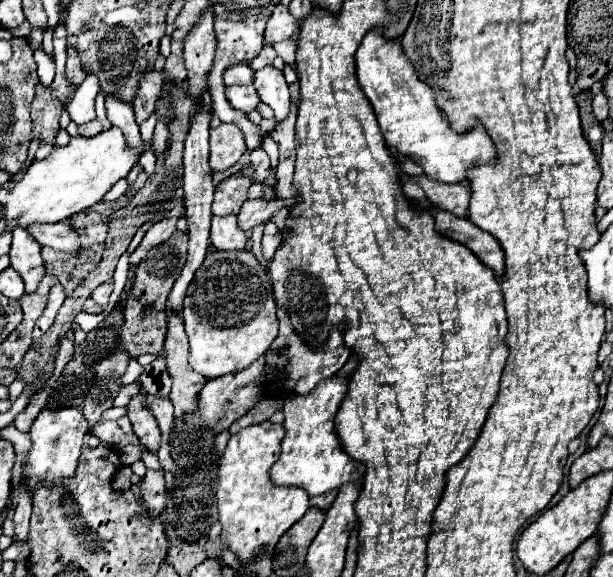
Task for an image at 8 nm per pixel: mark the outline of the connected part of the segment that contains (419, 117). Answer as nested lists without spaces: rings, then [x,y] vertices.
[[[368,32],[356,52],[356,76],[362,92],[374,108],[384,142],[404,158],[420,164],[430,180],[458,184],[464,182],[468,170],[476,166],[496,166],[496,148],[482,124],[474,124],[466,132],[456,132],[446,114],[436,104],[438,90],[424,84],[414,66],[402,56],[400,44],[382,40],[378,32]]]

